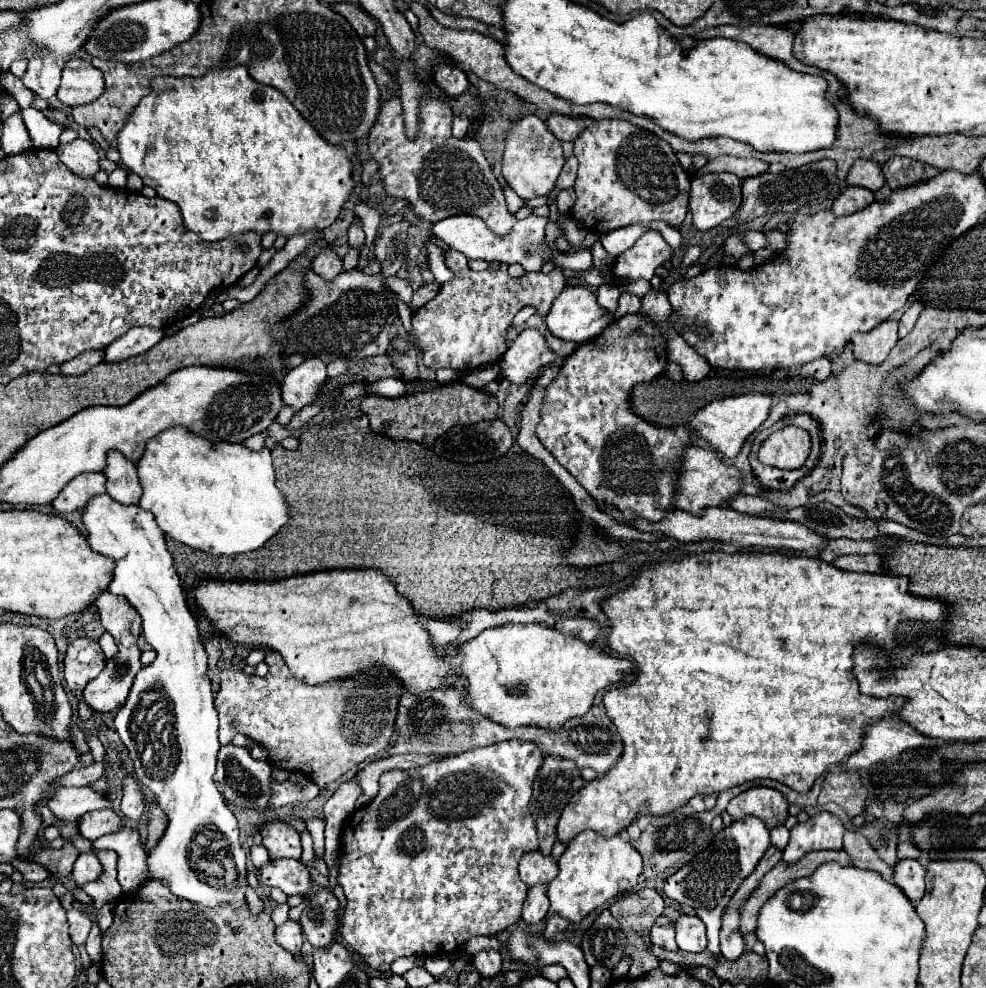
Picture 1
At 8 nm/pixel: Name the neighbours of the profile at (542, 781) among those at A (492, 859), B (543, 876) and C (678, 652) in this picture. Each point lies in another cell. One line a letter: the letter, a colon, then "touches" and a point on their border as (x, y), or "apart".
A: touches (530, 800)
B: touches (542, 852)
C: touches (563, 809)

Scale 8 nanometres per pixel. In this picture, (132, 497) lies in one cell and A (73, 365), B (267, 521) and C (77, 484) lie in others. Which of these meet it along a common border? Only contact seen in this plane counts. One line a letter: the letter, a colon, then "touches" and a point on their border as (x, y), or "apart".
A: apart
B: touches (139, 482)
C: touches (106, 481)

